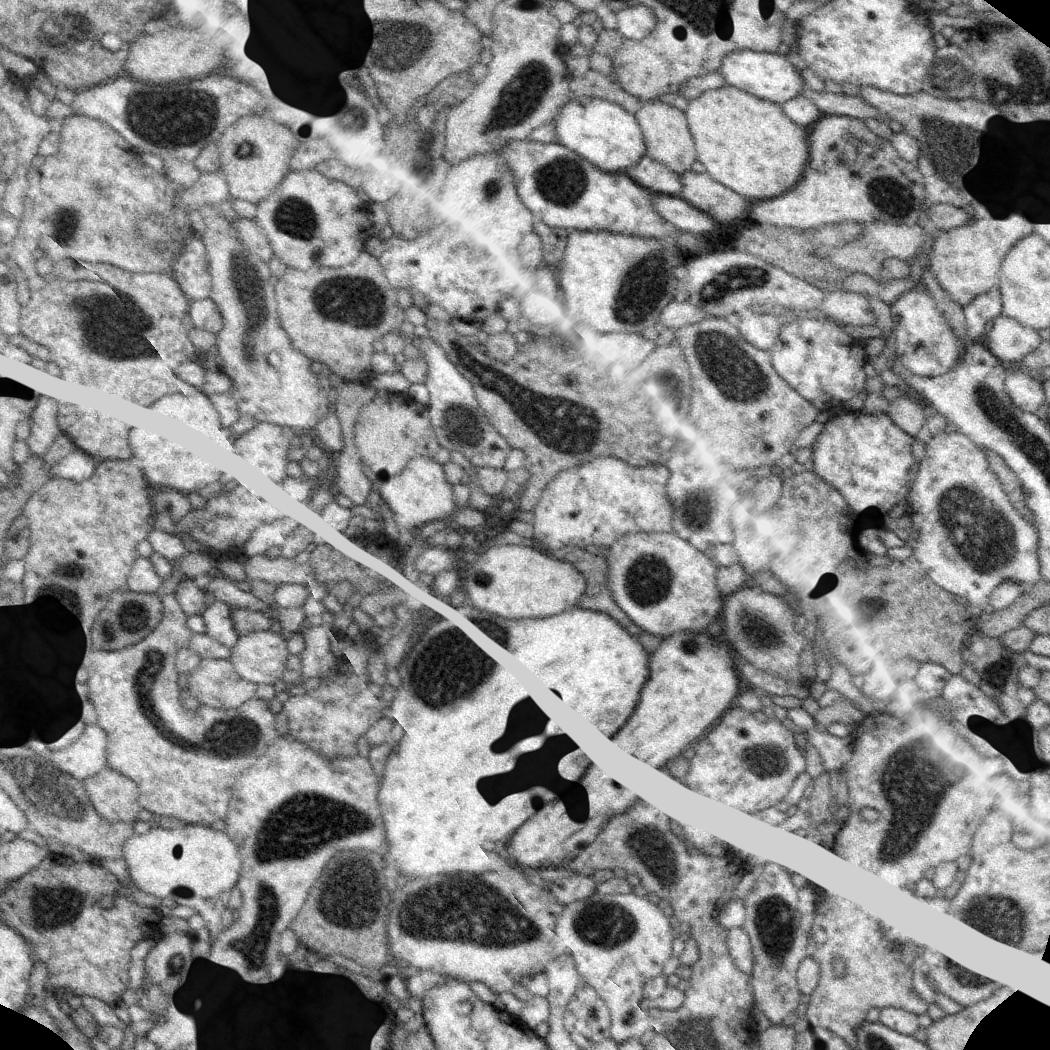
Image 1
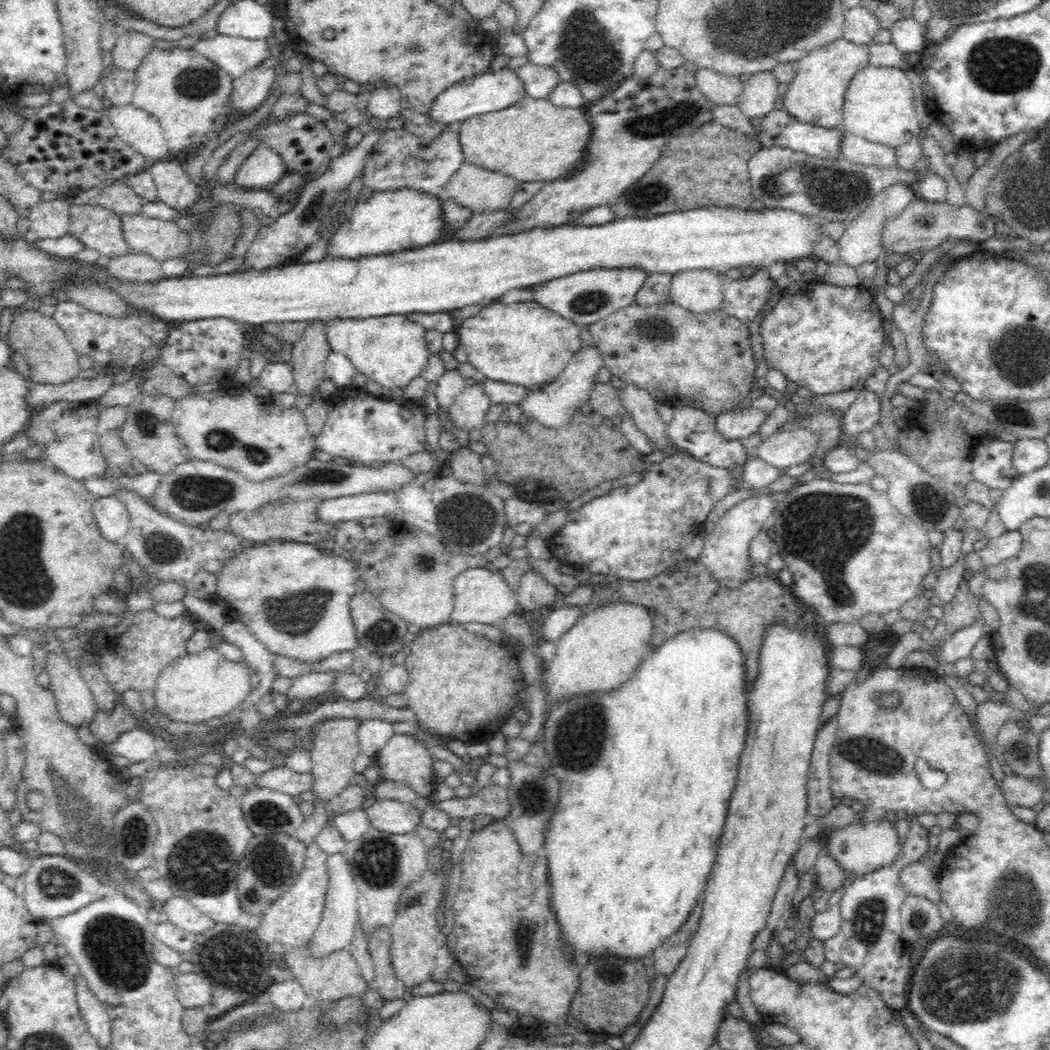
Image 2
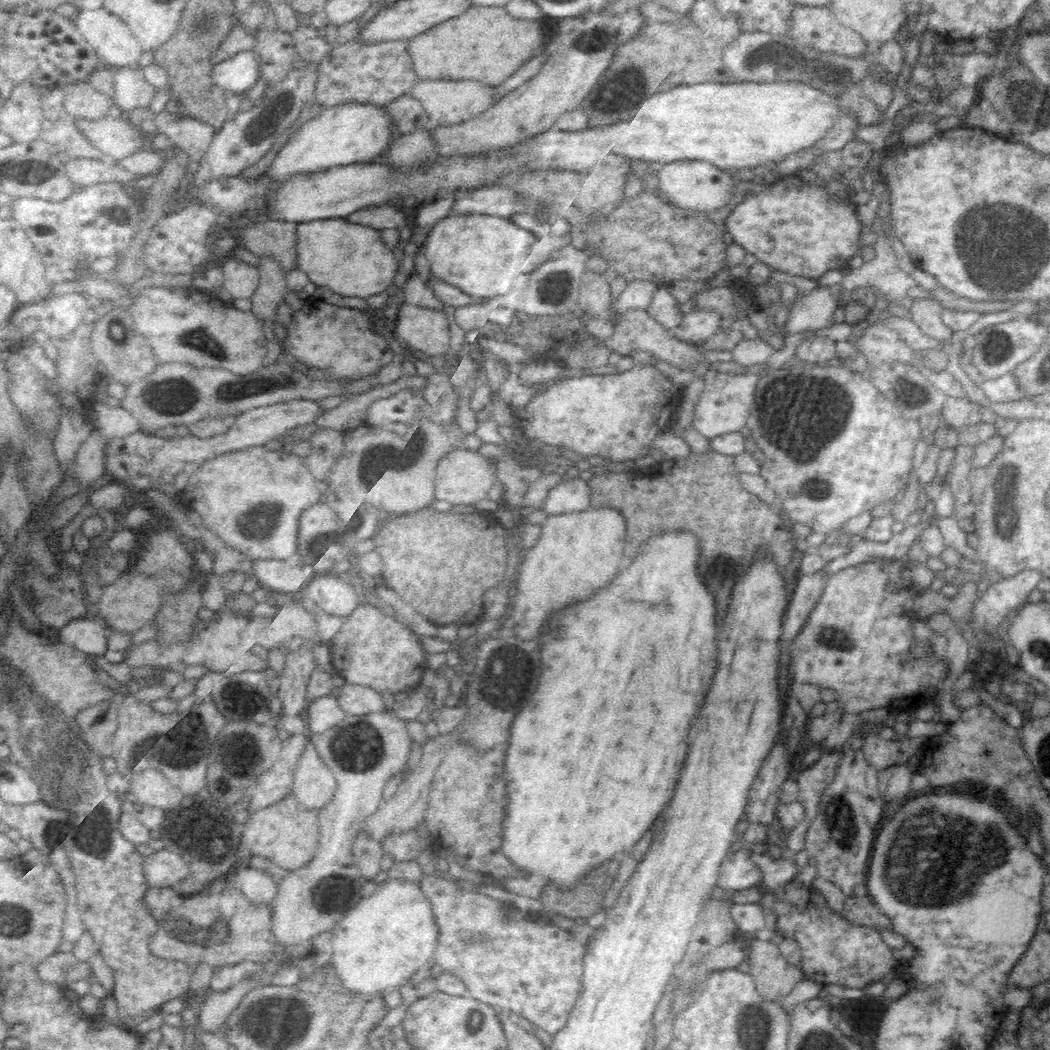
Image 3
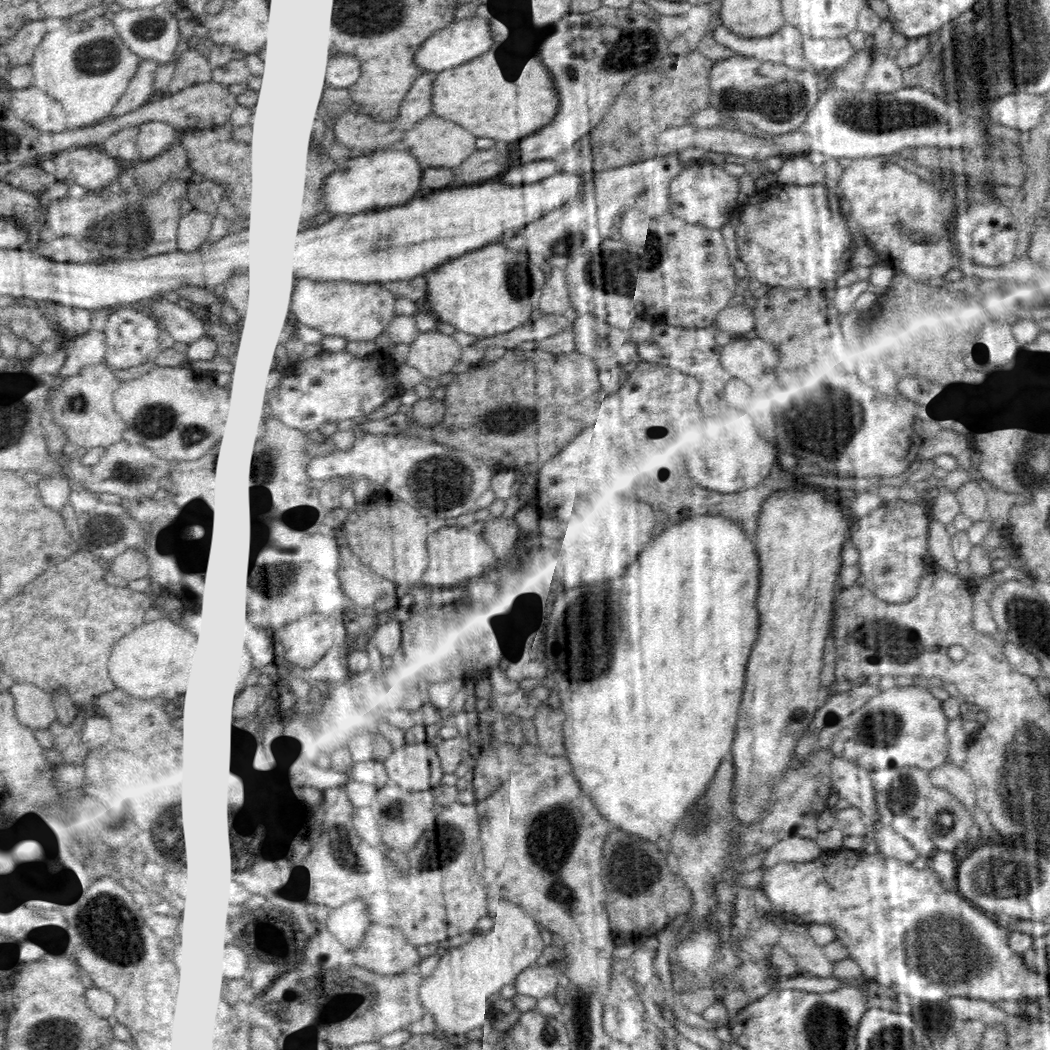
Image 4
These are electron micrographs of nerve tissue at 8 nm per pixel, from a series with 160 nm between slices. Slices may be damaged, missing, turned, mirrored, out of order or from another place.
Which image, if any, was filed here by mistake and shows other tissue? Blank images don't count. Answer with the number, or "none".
none

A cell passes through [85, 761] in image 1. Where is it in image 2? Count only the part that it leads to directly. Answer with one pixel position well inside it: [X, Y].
[337, 928]

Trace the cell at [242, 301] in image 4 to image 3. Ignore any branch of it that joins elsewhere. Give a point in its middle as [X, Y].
[272, 288]

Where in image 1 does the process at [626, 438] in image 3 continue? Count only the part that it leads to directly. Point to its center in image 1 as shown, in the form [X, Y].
[596, 505]

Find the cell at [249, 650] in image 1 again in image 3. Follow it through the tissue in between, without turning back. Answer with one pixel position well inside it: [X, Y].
[355, 700]

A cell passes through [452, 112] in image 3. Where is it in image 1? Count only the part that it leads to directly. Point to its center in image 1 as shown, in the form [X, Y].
[668, 141]

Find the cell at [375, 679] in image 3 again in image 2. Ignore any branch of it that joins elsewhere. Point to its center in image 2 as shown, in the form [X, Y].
[403, 760]

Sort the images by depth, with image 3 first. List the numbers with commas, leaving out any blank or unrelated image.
3, 2, 4, 1

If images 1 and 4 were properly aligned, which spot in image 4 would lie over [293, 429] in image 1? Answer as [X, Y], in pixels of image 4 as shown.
[314, 592]

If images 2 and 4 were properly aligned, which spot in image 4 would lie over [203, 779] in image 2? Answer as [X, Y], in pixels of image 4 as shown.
[164, 763]

